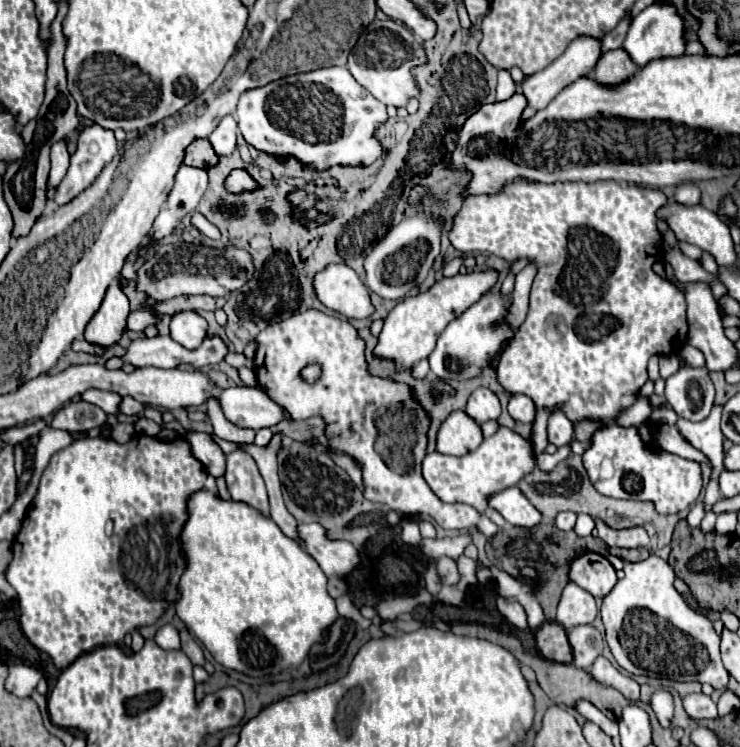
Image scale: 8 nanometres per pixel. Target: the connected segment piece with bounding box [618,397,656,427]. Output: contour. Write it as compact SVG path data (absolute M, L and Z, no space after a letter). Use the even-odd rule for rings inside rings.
M638 397L636 403L630 407L630 411L624 411L620 417L618 417L618 423L622 423L624 427L628 427L630 423L646 423L652 415L652 411L656 409L656 405L650 403L648 397Z

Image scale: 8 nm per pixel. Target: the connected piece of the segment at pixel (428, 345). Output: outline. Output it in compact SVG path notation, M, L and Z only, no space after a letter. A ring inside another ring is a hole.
M494 269L470 271L464 275L458 273L454 277L442 277L428 291L400 301L384 319L384 329L378 335L378 345L374 353L394 359L398 369L408 369L420 359L426 359L434 351L436 339L446 329L446 325L454 321L458 315L462 315L468 307L478 303L478 299L484 293L488 293L496 285L496 281L498 271Z

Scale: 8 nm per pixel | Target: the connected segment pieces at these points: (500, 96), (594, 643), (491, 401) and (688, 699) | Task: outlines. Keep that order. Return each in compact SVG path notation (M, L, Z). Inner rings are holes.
M499 70L496 101L509 99L516 91L516 85L511 78L510 72L507 70Z
M576 625L566 633L574 651L574 665L582 669L590 669L604 647L604 639L600 631L594 629L592 625Z
M478 387L470 395L470 399L468 399L466 413L474 421L478 421L478 423L484 423L484 421L490 421L490 419L498 419L498 415L500 415L500 401L498 401L498 397L490 389Z
M692 693L692 695L686 695L682 699L684 703L684 709L686 713L692 717L692 719L716 719L718 713L716 713L716 703L704 695L704 693Z

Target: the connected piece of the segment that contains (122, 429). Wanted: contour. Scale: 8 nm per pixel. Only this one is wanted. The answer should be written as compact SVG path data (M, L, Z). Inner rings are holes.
M119 423L112 428L110 437L118 443L126 443L135 435L133 424Z

